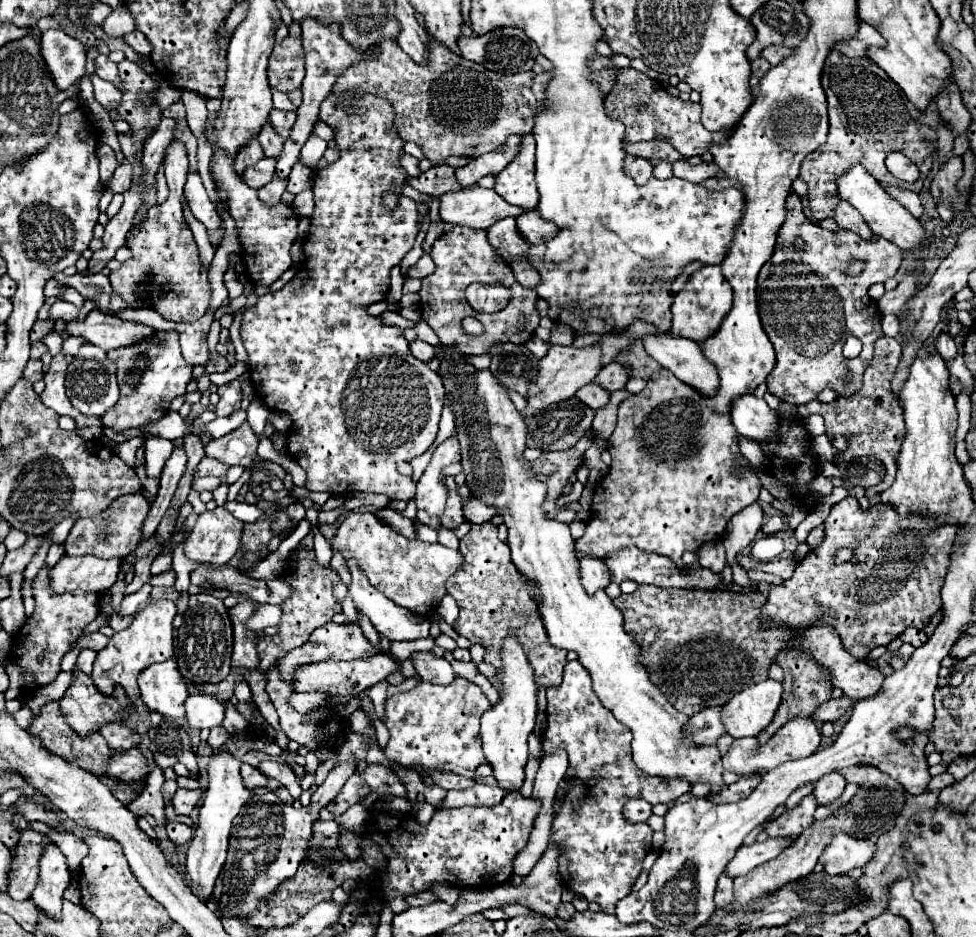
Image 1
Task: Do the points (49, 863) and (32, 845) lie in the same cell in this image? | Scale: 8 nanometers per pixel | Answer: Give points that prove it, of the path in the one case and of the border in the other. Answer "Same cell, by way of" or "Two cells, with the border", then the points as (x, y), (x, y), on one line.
Two cells, with the border (31, 898), (31, 895), (35, 890), (36, 884), (38, 883), (38, 864), (40, 856), (43, 854), (44, 844), (46, 844), (46, 842), (51, 841)

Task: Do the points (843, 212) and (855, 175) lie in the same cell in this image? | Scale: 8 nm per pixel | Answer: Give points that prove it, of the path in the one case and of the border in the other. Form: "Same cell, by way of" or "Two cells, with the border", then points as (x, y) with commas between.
Two cells, with the border (840, 200), (845, 200), (859, 211), (873, 235)

